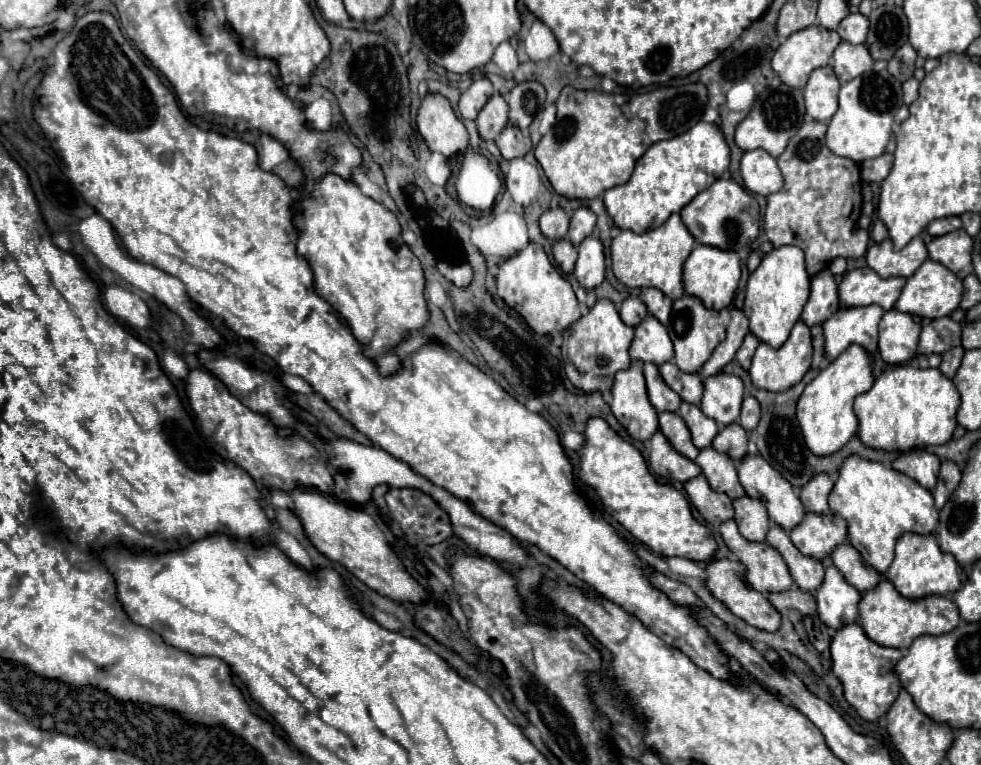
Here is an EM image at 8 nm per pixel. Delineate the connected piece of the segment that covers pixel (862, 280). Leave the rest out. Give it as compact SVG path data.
M858 268L846 274L838 294L842 306L870 306L878 304L884 310L894 308L902 288L906 284L904 276L880 278L872 268Z

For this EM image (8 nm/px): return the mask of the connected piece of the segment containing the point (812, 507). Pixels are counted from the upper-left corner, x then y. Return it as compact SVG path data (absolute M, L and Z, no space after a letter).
M826 472L812 476L812 480L808 484L804 484L804 488L800 488L800 500L802 500L804 508L810 512L816 512L816 514L830 512L828 494L830 494L832 486L834 486L834 482Z

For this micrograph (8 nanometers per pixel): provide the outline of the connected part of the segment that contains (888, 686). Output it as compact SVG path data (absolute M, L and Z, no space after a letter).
M858 622L844 624L830 644L832 652L832 670L844 686L846 700L858 710L864 720L878 722L882 714L888 712L890 704L896 700L900 690L900 680L896 676L896 662L904 656L898 648L880 646L870 640Z

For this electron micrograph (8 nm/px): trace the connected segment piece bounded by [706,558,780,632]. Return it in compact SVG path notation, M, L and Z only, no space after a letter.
M712 560L710 564L706 564L706 572L708 572L708 588L710 592L724 602L738 618L746 620L750 626L756 626L760 630L766 632L776 632L776 628L780 628L780 612L776 612L776 608L772 608L772 604L768 604L768 596L764 596L762 592L756 592L752 586L746 584L744 580L744 564L740 564L738 560Z

